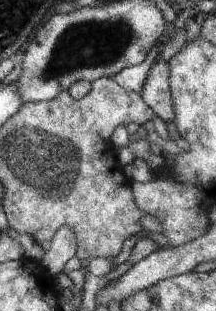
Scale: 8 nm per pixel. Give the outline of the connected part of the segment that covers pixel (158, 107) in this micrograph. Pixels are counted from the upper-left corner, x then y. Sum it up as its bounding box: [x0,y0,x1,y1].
[139,60,173,124]

